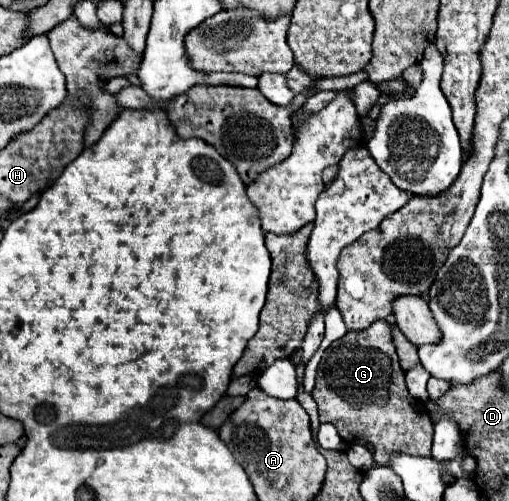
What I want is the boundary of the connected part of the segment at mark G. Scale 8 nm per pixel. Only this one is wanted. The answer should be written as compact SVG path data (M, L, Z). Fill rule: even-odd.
M377 320L375 324L371 324L367 330L359 330L359 332L347 332L347 336L343 336L341 340L335 340L335 344L331 344L325 352L323 352L323 358L321 358L321 364L319 364L319 370L317 370L317 384L315 384L315 390L313 390L313 400L317 402L317 408L319 408L319 420L321 422L331 422L337 430L339 430L339 436L347 442L347 444L361 444L365 446L371 454L373 454L373 460L375 464L387 464L387 460L391 458L391 454L395 452L401 452L401 454L411 454L411 456L431 456L431 440L433 440L433 422L427 414L427 408L421 400L415 400L415 408L413 408L413 396L409 394L407 386L405 386L405 372L401 370L399 366L399 358L397 358L397 352L395 352L395 346L393 346L393 340L391 340L391 326L385 322L385 320Z

